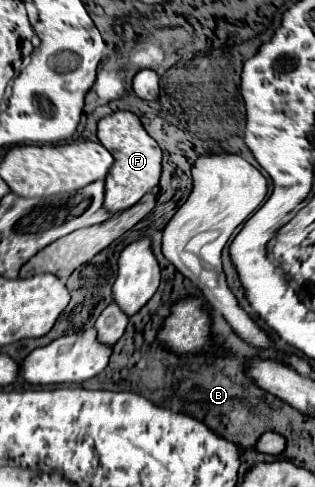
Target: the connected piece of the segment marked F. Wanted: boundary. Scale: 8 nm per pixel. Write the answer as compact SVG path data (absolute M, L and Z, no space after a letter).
M116 111L98 121L98 141L112 153L114 165L105 178L104 207L110 213L124 211L138 203L142 195L158 185L162 171L162 151L158 143L146 133L140 119L130 111Z

